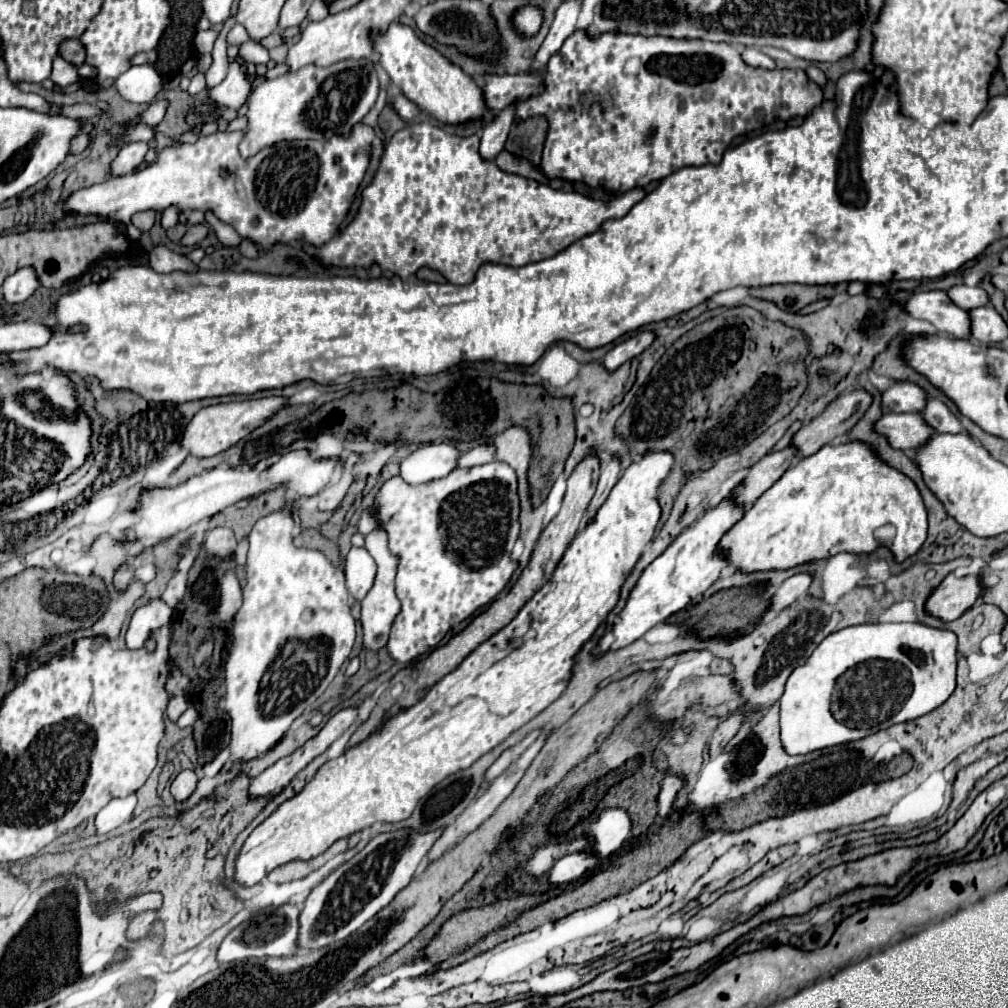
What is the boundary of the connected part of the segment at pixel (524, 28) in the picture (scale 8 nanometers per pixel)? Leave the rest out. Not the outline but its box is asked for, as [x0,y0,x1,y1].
[513,6,543,36]

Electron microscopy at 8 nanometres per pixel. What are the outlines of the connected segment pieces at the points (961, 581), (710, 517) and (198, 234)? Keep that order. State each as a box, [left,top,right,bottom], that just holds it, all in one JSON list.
[[925,574,983,622],[611,494,743,650],[181,224,209,246]]

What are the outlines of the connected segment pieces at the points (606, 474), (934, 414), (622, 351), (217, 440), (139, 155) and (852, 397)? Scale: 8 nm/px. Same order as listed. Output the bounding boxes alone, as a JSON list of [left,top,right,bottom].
[[583,458,621,526],[921,398,963,434],[603,330,655,372],[183,396,287,458],[111,142,149,176],[791,388,871,458]]

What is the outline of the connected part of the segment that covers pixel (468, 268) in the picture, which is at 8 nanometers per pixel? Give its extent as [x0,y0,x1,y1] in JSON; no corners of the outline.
[305,120,645,284]

